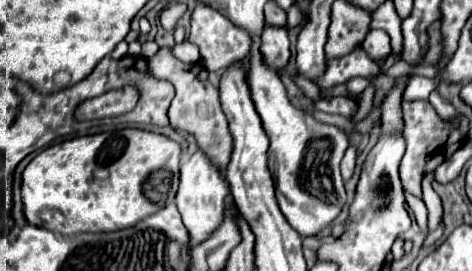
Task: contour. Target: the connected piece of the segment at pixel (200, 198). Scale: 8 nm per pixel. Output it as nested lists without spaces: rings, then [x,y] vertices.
[[[200,148],[190,156],[188,162],[180,164],[180,188],[176,194],[176,204],[182,214],[182,222],[190,232],[192,246],[208,238],[208,234],[220,224],[220,214],[224,210],[226,196],[228,196],[228,182],[222,176],[220,166],[216,166]]]

